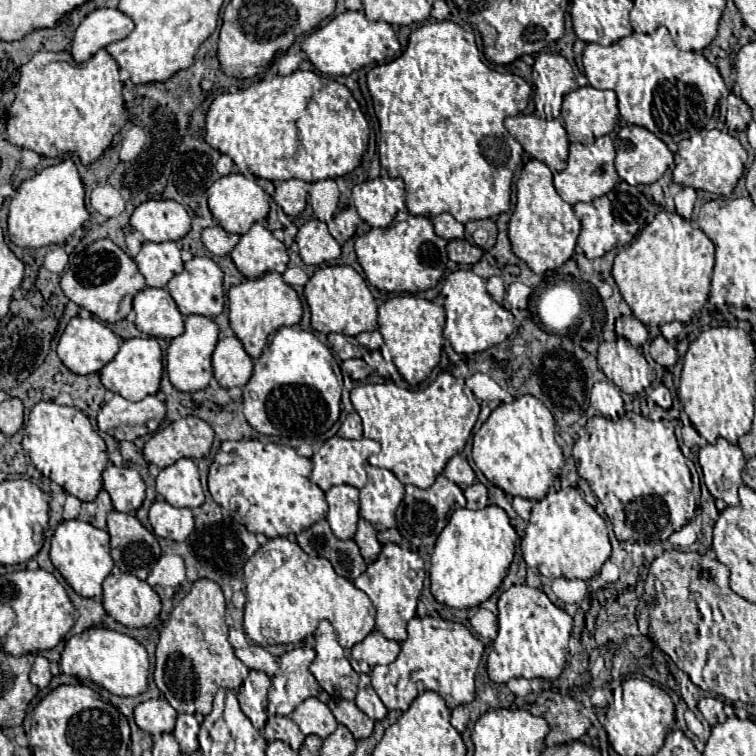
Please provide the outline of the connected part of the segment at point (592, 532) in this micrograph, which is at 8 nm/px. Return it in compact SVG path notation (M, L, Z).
M574 487L548 493L544 499L534 503L520 547L526 565L538 569L548 579L566 577L588 581L600 573L600 567L610 557L606 521L580 497L578 489Z

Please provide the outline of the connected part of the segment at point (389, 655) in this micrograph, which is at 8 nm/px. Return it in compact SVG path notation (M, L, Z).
M372 631L364 641L356 643L352 647L352 657L358 661L358 667L360 667L362 673L370 673L376 665L388 665L388 663L392 663L398 657L398 653L400 653L400 643L386 639L380 631Z

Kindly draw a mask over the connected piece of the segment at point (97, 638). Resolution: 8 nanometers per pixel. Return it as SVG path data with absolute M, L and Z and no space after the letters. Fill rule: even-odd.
M90 627L80 635L72 635L62 651L60 667L66 675L74 675L78 679L88 679L114 695L136 697L148 689L148 667L150 659L136 639L118 633L106 627Z

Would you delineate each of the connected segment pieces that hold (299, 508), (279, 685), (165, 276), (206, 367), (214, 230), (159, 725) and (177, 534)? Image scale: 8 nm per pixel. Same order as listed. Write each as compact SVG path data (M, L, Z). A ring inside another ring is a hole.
M224 441L220 445L220 451L216 453L212 465L210 465L210 473L208 473L208 489L212 499L222 505L224 509L230 509L230 497L234 495L244 495L250 503L250 509L240 515L236 511L232 511L232 515L244 523L244 527L248 527L248 531L252 533L264 533L266 537L286 537L286 535L294 535L300 533L304 529L308 529L312 523L320 521L322 517L326 517L328 505L324 499L324 491L320 487L316 487L308 477L312 473L312 461L306 457L300 457L292 447L288 445L280 445L280 443L262 443L262 441Z
M296 647L280 657L280 675L268 689L269 714L290 715L304 699L318 695L320 687L308 669L314 657L314 649L308 647Z
M144 241L140 253L136 255L136 265L146 279L148 287L166 287L166 283L182 271L180 249L174 241L152 243Z
M188 315L184 325L186 325L184 333L172 339L166 351L166 371L168 371L170 383L178 391L198 391L198 389L204 389L212 379L210 357L218 341L218 325L214 323L214 319L204 315Z
M214 225L214 227L208 227L202 231L202 243L214 255L228 255L234 249L234 245L238 243L238 239L240 239L240 235L232 235L228 231L224 231L220 225Z
M164 697L148 699L148 701L142 701L134 707L136 725L150 735L172 733L174 723L176 723L176 715L178 713Z
M154 501L148 513L148 521L156 537L168 541L184 541L194 529L194 517L190 509L172 507L168 501Z

